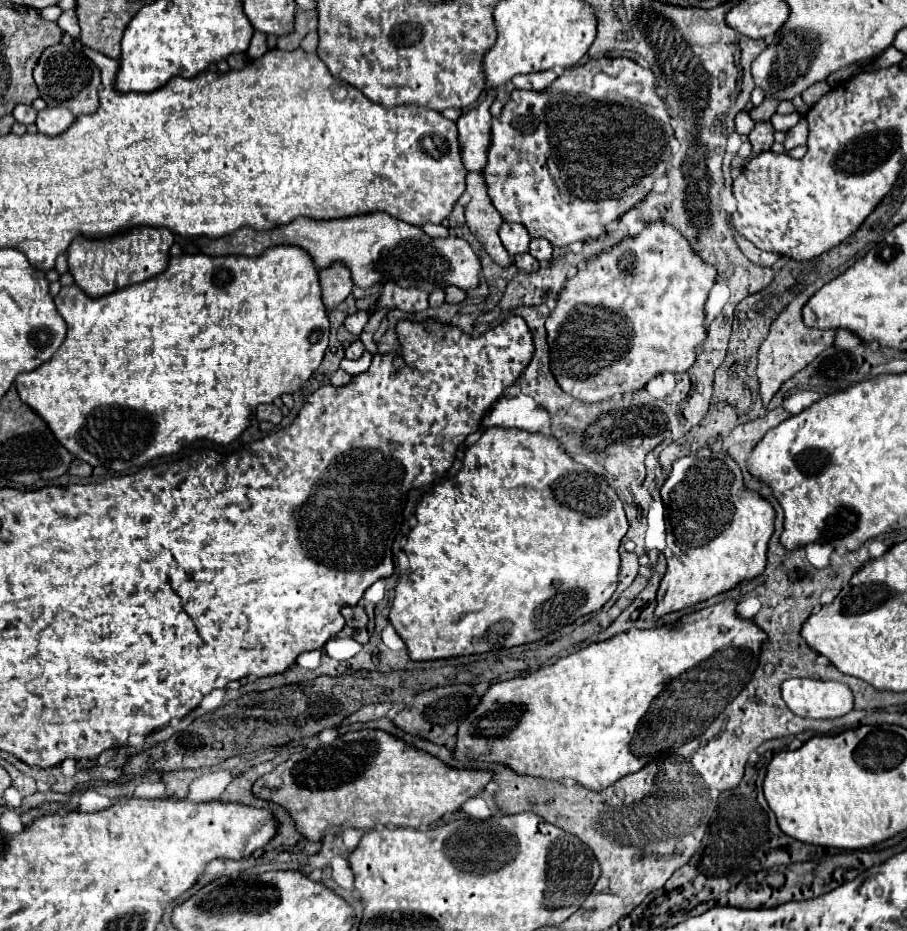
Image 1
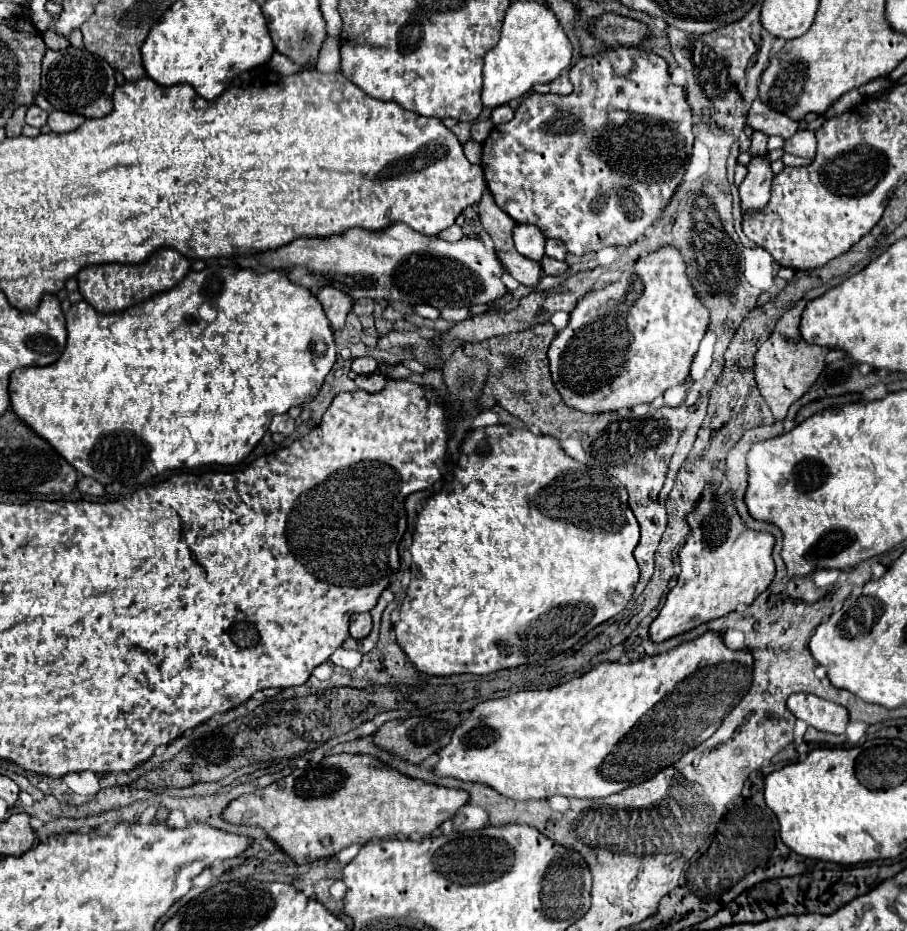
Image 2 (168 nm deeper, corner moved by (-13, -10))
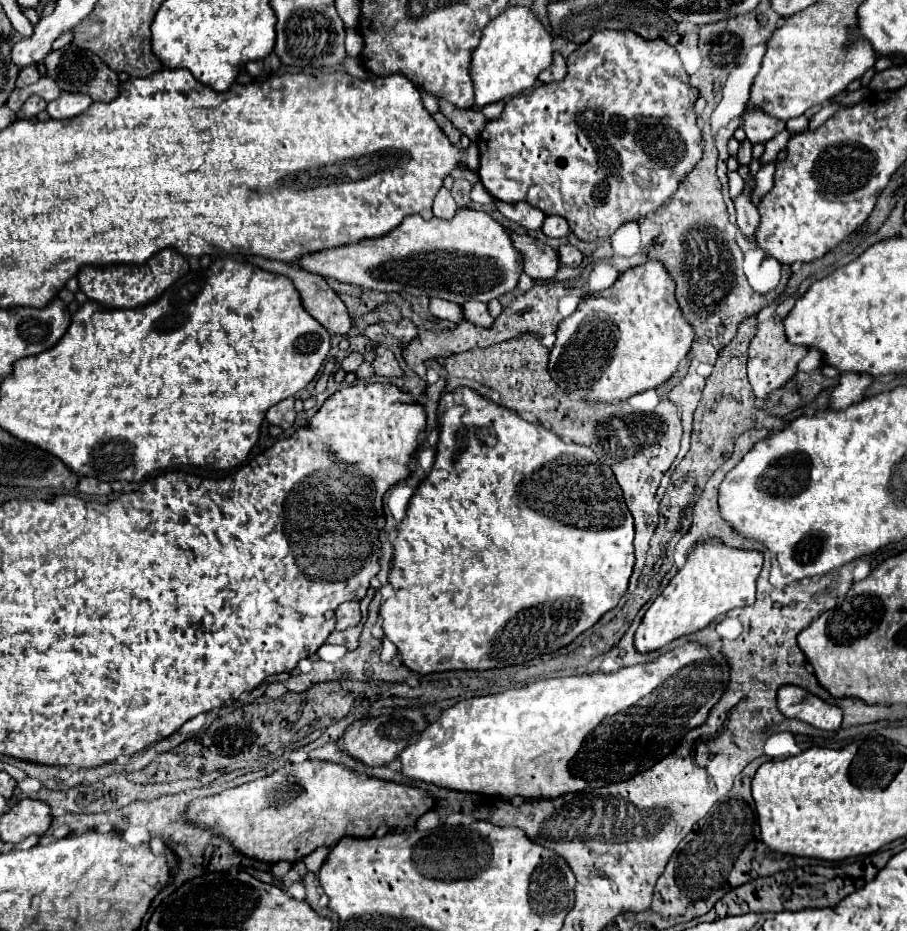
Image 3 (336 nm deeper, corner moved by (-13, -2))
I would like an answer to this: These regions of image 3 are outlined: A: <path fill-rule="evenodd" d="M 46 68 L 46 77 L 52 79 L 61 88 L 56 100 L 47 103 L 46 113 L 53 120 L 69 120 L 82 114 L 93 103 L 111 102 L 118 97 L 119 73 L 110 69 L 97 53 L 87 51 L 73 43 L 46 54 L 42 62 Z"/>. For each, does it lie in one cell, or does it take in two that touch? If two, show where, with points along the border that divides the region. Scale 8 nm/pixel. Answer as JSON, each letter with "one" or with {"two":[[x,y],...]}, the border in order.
{"A":{"two":[[61,91],[84,93],[93,102]]}}

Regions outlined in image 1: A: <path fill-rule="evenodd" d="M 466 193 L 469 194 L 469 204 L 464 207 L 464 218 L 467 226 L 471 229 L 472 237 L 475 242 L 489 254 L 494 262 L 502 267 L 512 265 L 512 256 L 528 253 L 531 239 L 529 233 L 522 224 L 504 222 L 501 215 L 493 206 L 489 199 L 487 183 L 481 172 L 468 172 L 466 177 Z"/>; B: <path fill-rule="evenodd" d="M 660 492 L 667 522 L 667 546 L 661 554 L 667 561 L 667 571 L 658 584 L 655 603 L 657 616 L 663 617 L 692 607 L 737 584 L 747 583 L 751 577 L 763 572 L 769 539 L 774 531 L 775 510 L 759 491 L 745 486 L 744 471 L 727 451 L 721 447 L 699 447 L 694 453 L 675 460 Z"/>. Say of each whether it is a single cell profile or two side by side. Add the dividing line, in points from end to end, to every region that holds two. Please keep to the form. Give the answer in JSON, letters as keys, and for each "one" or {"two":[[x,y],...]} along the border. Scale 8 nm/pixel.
{"A":{"two":[[504,222],[498,230],[498,238],[504,249],[511,256]]},"B":"one"}

